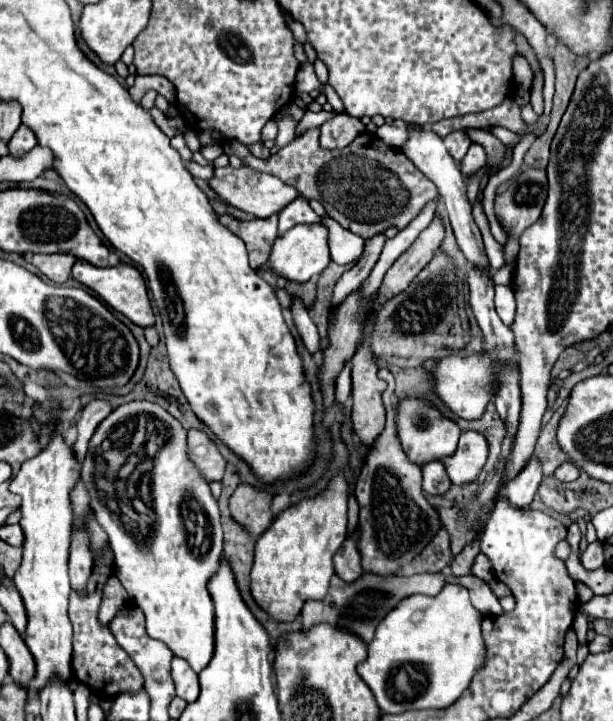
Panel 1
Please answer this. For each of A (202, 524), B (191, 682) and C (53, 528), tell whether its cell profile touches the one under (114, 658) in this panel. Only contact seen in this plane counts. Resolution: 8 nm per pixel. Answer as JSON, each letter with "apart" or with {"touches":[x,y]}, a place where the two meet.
{"A":{"touches":[113,556]},"B":"apart","C":{"touches":[72,634]}}

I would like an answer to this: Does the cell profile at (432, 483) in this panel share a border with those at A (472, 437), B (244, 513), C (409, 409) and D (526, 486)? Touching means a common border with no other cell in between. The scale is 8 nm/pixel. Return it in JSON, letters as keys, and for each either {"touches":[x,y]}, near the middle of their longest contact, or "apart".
{"A":{"touches":[446,471]},"B":"apart","C":{"touches":[430,461]},"D":"apart"}

